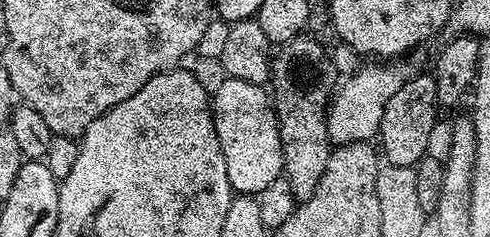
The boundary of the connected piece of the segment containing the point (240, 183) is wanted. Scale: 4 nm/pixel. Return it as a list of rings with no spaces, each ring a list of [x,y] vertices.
[[[224,76],[222,80],[213,89],[210,103],[217,139],[225,155],[225,171],[229,171],[229,183],[236,194],[258,195],[265,191],[265,187],[269,187],[269,183],[283,176],[279,116],[264,86],[236,77]]]

